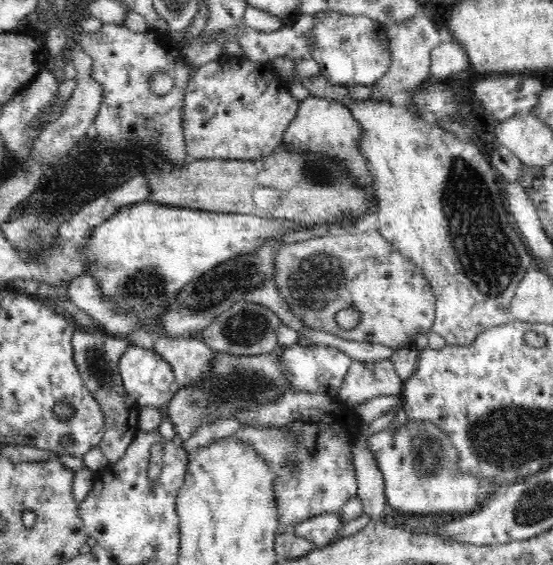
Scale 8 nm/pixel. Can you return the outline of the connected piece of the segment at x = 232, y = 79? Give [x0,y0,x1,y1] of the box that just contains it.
[184,54,299,161]

